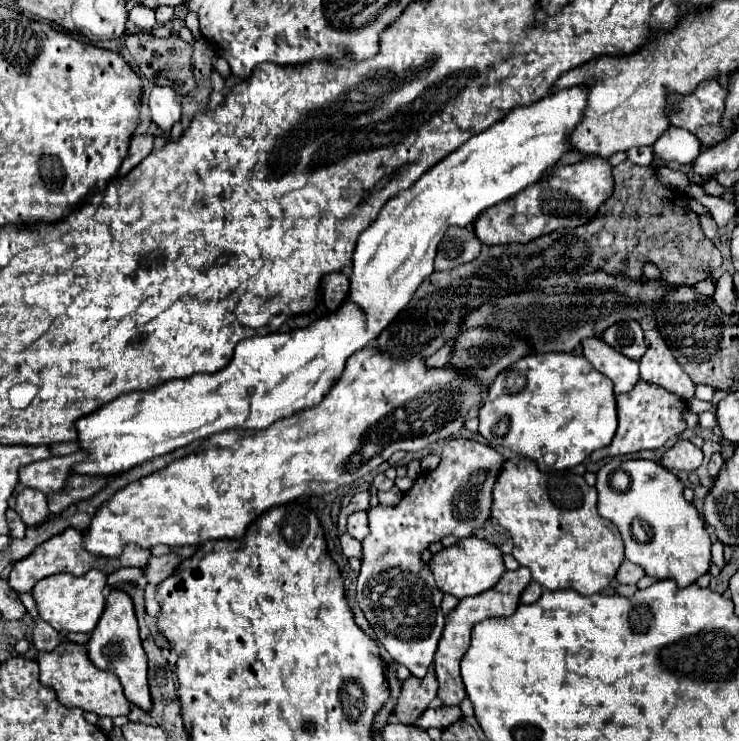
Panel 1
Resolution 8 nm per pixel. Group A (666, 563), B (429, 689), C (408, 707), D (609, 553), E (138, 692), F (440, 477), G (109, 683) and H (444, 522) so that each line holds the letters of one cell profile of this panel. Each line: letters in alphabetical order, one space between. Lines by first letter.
A
B C
D
E
F H
G

